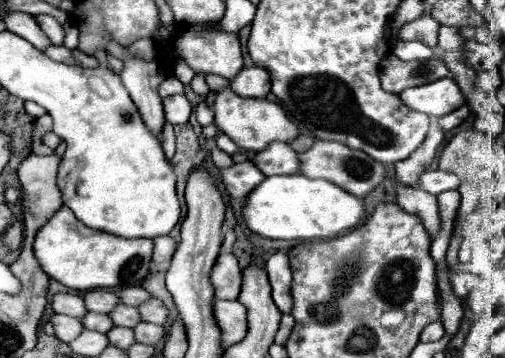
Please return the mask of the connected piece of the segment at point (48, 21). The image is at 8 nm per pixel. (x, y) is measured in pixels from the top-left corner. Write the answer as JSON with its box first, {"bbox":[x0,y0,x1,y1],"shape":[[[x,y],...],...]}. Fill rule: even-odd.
{"bbox":[35,16,63,44],"shape":[[[35,16],[35,20],[53,44],[63,44],[63,28],[53,16]]]}

